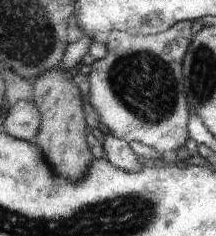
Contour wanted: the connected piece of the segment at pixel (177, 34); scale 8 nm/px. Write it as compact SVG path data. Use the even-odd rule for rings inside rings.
M182 20L162 33L134 35L114 30L106 35L106 55L96 60L88 76L90 85L89 102L97 109L100 121L120 139L140 141L160 153L175 151L178 155L186 154L186 142L189 139L187 123L189 107L187 95L182 85L182 57L190 47L192 22Z

